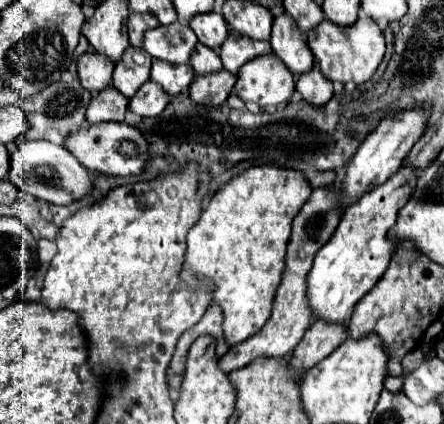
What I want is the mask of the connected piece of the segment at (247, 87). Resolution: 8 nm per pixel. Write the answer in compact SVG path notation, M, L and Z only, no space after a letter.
M264 55L244 63L234 93L248 105L258 103L266 107L288 103L294 93L294 77L276 55Z

